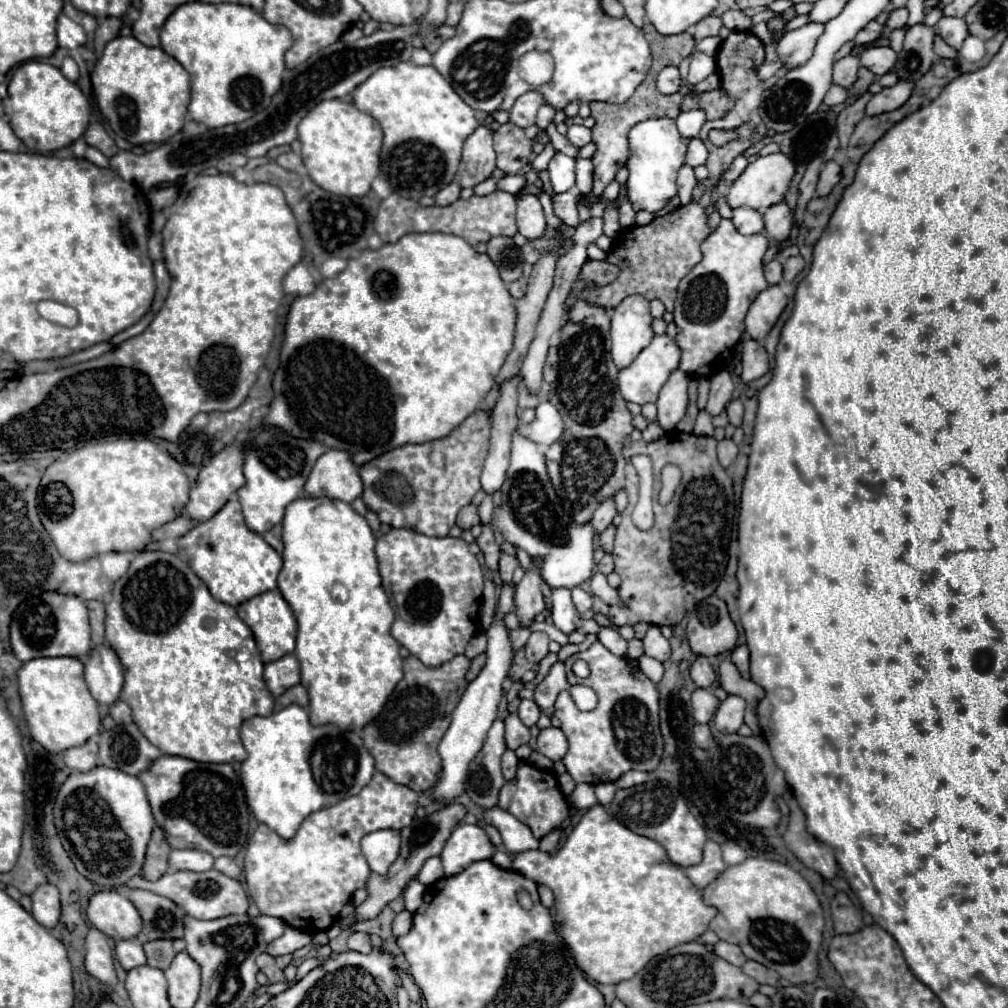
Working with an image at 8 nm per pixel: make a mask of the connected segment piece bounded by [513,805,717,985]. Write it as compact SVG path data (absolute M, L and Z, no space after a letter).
M601 805L591 807L581 817L555 855L543 851L523 851L515 855L513 869L553 891L557 933L583 973L605 985L631 979L655 955L661 955L681 943L695 941L695 937L709 929L711 919L717 915L715 907L703 903L701 891L687 879L685 869L671 863L665 849L657 841L629 831Z

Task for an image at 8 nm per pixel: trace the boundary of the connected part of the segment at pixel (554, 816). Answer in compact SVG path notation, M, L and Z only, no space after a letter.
M525 761L519 763L517 769L517 777L507 781L499 792L498 806L509 811L511 815L515 815L521 823L525 823L535 839L543 839L547 833L555 831L561 827L561 823L569 817L569 803L563 797L557 777L553 771L545 771L545 769L537 769Z

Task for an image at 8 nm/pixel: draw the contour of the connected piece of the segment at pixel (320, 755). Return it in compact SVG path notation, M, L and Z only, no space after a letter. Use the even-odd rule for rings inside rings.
M289 705L269 717L251 717L241 725L241 743L247 749L247 759L241 763L241 781L247 795L247 805L255 819L277 831L283 839L291 839L301 827L303 819L313 811L331 807L341 799L357 795L373 777L375 763L361 737L355 731L341 731L335 725L311 725L309 713L301 705ZM315 753L315 777L311 769L311 755Z

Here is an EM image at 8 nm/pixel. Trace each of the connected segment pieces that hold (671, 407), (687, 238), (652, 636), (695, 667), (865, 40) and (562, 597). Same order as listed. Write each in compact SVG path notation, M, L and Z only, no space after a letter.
M677 369L671 373L669 381L659 391L657 399L657 425L667 433L675 429L675 425L683 419L687 411L687 383L689 375Z
M699 203L681 205L667 215L655 217L649 225L623 231L617 247L607 257L607 261L621 267L619 277L605 287L595 287L591 283L577 281L569 299L567 299L567 307L571 307L577 297L583 297L589 303L613 309L627 295L641 293L645 299L661 299L665 309L673 311L677 285L701 261L701 257L703 257L701 243L709 237L709 233L711 231L707 227L707 215Z
M651 625L645 639L643 639L643 645L645 645L645 655L657 659L657 661L667 661L669 655L671 655L671 647L669 647L669 641L661 635L659 627Z
M699 655L695 659L695 663L691 665L691 679L695 681L697 687L703 687L703 689L713 687L717 675L715 675L715 671L713 671L713 667L711 667L711 663L709 663L707 657Z
M869 21L869 23L857 33L857 37L855 37L855 45L869 45L869 43L873 43L873 41L881 35L881 31L883 31L881 23L877 23L877 21Z
M553 589L551 595L551 613L553 613L553 625L565 633L571 635L579 629L579 613L571 601L569 589Z

